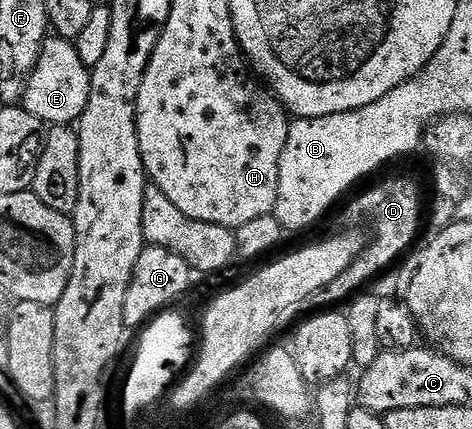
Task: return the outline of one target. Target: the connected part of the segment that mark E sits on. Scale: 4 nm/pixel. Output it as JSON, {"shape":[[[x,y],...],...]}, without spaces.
{"shape":[[[49,36],[42,44],[42,52],[39,55],[38,62],[31,71],[25,84],[27,92],[27,106],[31,116],[36,123],[48,127],[68,127],[74,125],[82,116],[87,104],[87,98],[90,90],[90,71],[77,58],[77,52],[72,41],[64,40],[56,36]]]}

